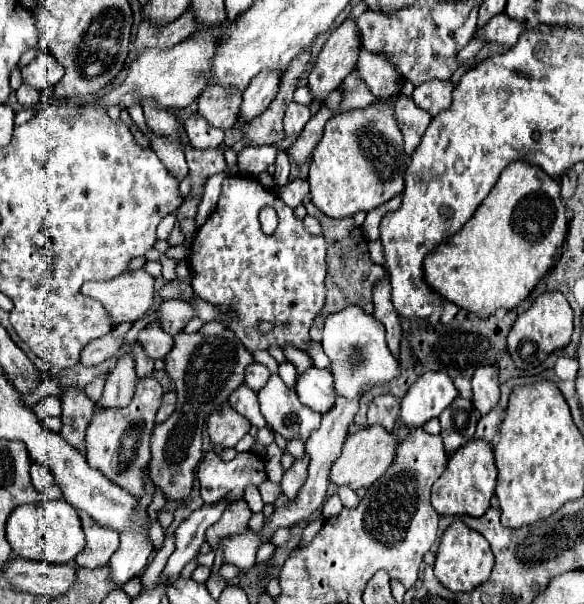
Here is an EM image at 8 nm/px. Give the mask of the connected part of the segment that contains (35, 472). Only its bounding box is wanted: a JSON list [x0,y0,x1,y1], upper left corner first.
[30,461,54,491]

